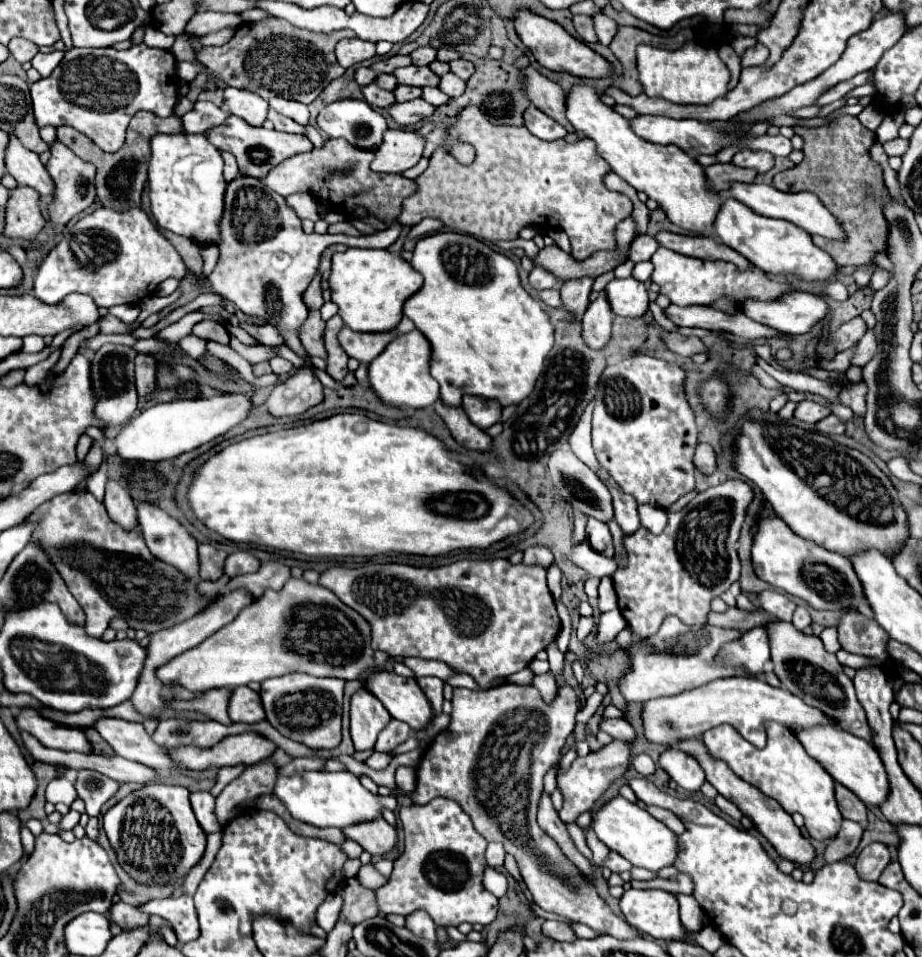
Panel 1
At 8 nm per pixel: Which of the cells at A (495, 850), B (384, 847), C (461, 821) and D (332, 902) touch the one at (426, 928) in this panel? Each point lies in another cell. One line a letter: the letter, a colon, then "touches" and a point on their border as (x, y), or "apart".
A: apart
B: apart
C: touches (427, 913)
D: apart

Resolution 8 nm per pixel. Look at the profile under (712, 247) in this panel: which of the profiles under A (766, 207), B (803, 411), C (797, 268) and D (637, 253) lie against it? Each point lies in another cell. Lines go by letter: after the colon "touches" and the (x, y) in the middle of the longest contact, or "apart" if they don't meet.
A: apart
B: apart
C: touches (730, 247)
D: touches (656, 240)

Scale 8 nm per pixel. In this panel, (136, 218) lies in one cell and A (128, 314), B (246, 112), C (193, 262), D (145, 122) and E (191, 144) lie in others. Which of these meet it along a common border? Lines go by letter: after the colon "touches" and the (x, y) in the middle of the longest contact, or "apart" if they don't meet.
A: touches (123, 304)
B: apart
C: touches (175, 248)
D: touches (121, 210)
E: touches (153, 221)

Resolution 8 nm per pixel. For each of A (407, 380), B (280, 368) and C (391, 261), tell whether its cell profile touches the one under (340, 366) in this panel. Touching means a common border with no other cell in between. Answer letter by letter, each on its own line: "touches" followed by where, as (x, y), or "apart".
A: apart
B: apart
C: touches (341, 319)

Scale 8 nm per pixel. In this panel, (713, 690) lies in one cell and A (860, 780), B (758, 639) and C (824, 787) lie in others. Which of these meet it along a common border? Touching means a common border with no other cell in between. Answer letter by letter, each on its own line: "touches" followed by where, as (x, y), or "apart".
A: touches (812, 726)
B: touches (755, 676)
C: touches (744, 737)

